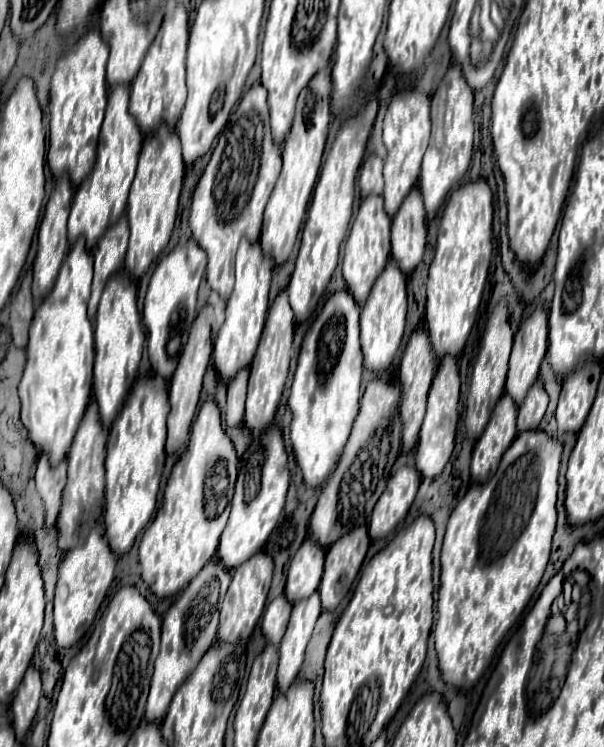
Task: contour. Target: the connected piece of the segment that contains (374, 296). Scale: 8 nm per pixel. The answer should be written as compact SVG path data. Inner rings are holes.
M391 259L385 271L379 275L363 311L361 311L361 347L365 367L369 371L385 371L391 367L405 331L405 315L407 315L407 293L405 293L405 275L399 271L395 261Z

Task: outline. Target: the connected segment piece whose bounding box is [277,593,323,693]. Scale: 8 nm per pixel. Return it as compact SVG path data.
M317 593L307 597L307 601L299 601L299 605L293 605L291 621L279 647L279 671L277 671L279 693L285 693L297 679L301 665L305 661L305 647L313 635L315 621L319 619L321 613L323 609Z

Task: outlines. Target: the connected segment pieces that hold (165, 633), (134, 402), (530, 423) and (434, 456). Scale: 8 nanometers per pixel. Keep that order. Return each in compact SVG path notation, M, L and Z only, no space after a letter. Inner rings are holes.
M209 561L199 573L199 577L191 581L191 585L177 597L177 601L165 613L161 627L161 651L155 659L155 671L151 677L151 691L145 711L145 719L149 723L161 723L165 719L173 695L197 667L205 651L217 641L219 603L227 593L229 581L229 571L219 561Z
M161 377L139 379L127 405L115 419L107 439L107 493L105 493L105 537L115 555L131 551L137 535L151 521L157 507L157 493L165 467L165 437L169 415L169 391Z
M537 381L531 391L527 393L523 405L519 405L519 419L517 419L517 431L529 431L529 429L537 429L545 411L547 411L547 403L549 397L543 389L543 383Z
M445 357L439 365L439 371L433 379L431 391L429 391L429 403L427 403L427 415L421 427L419 445L417 445L417 469L425 479L435 479L443 473L453 447L455 447L455 431L459 421L459 393L461 393L461 379L457 371L455 357Z

